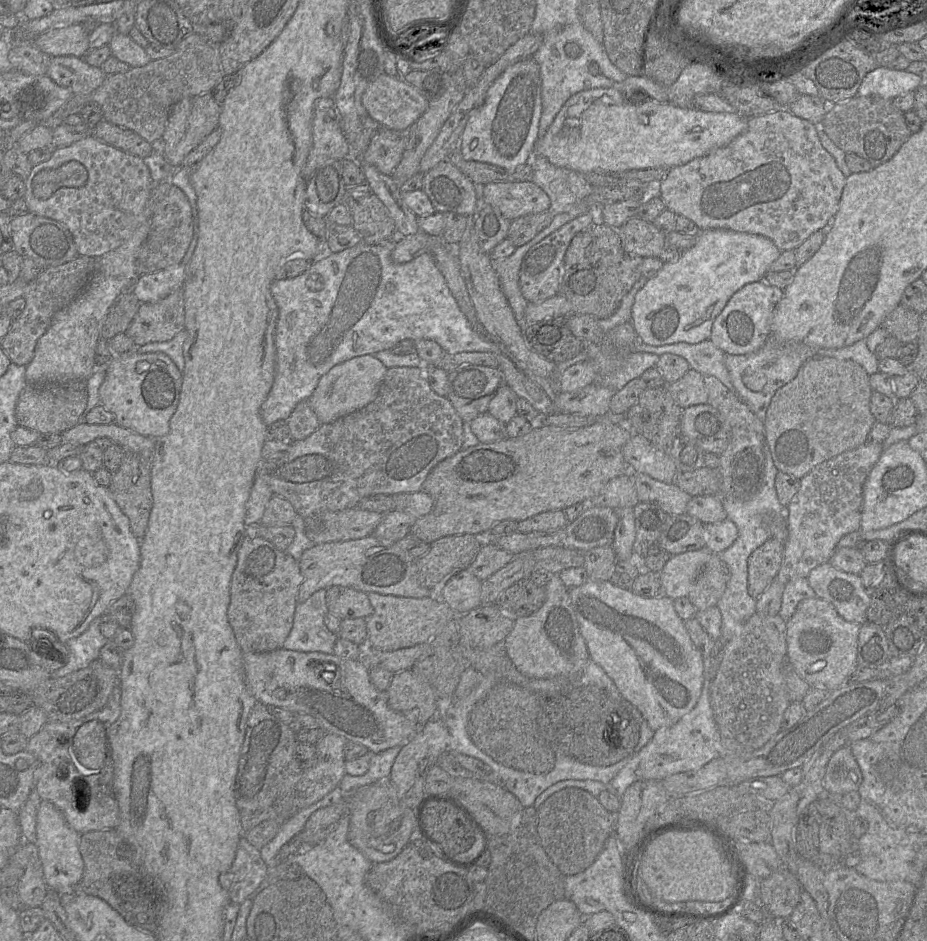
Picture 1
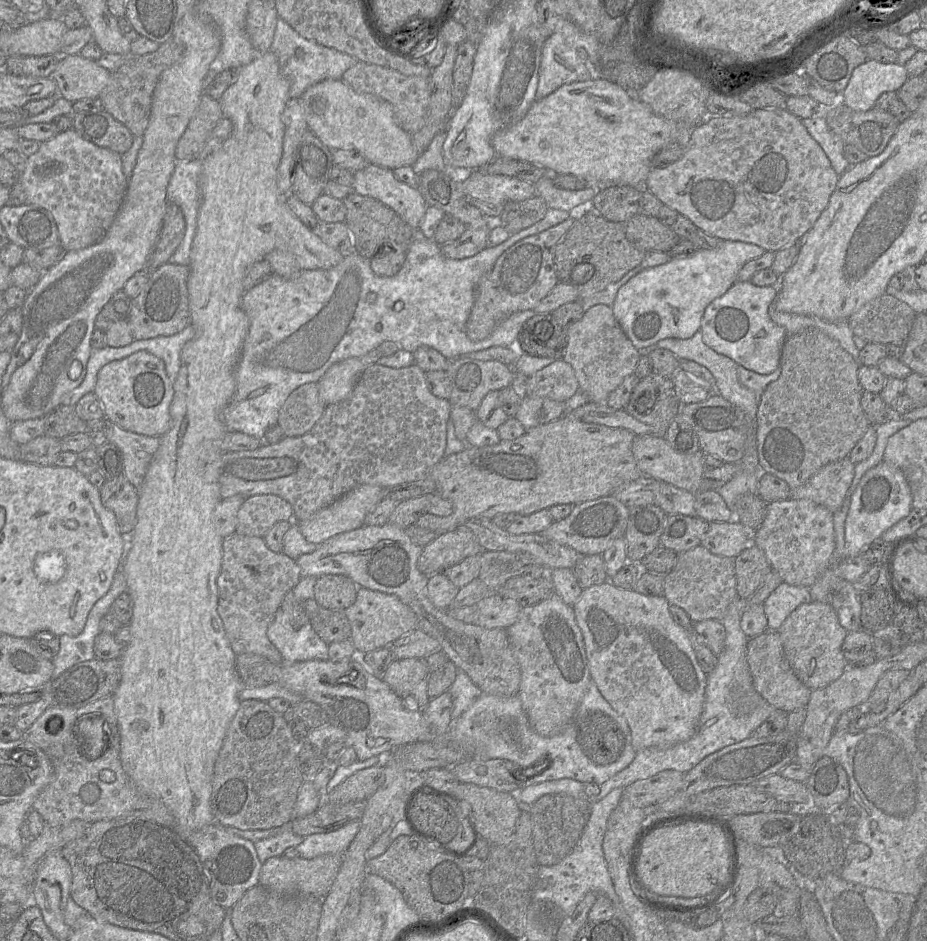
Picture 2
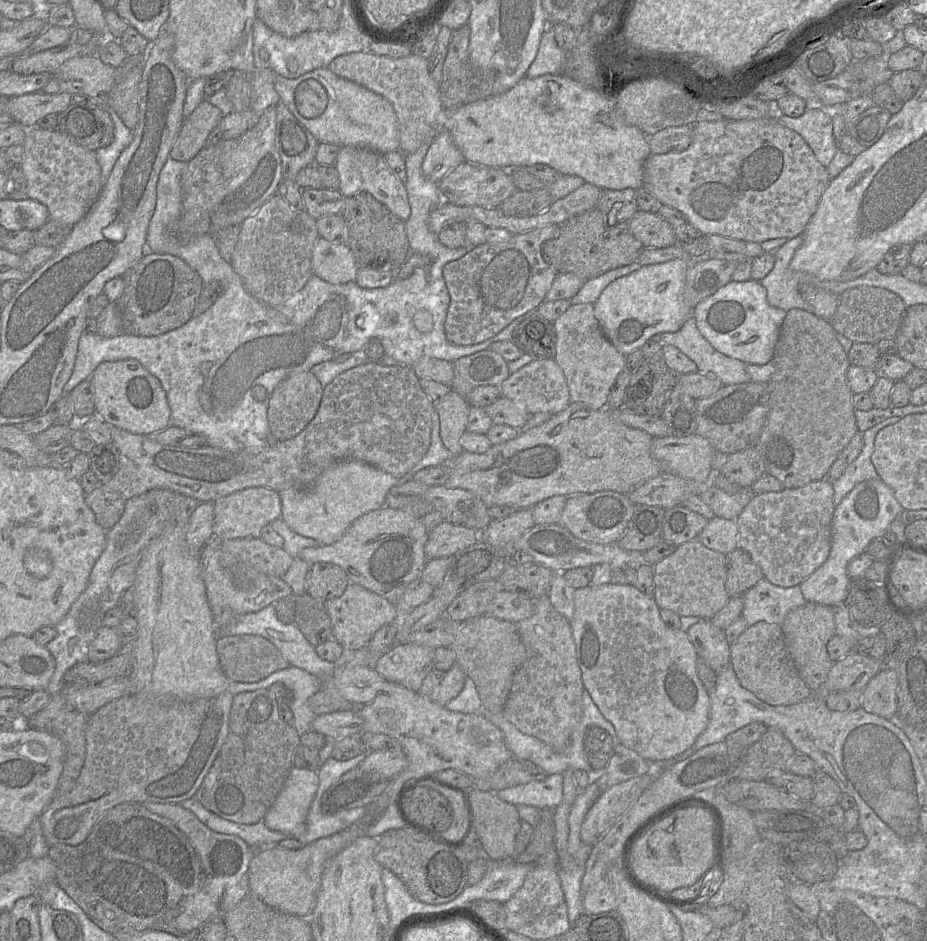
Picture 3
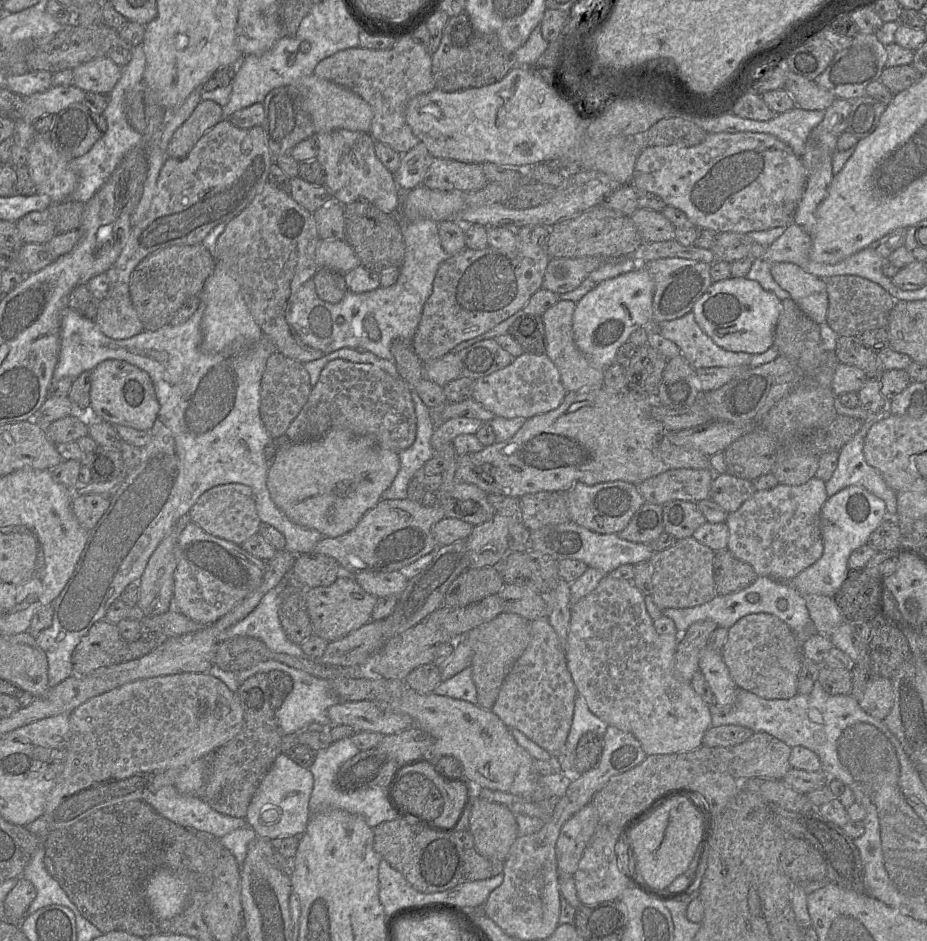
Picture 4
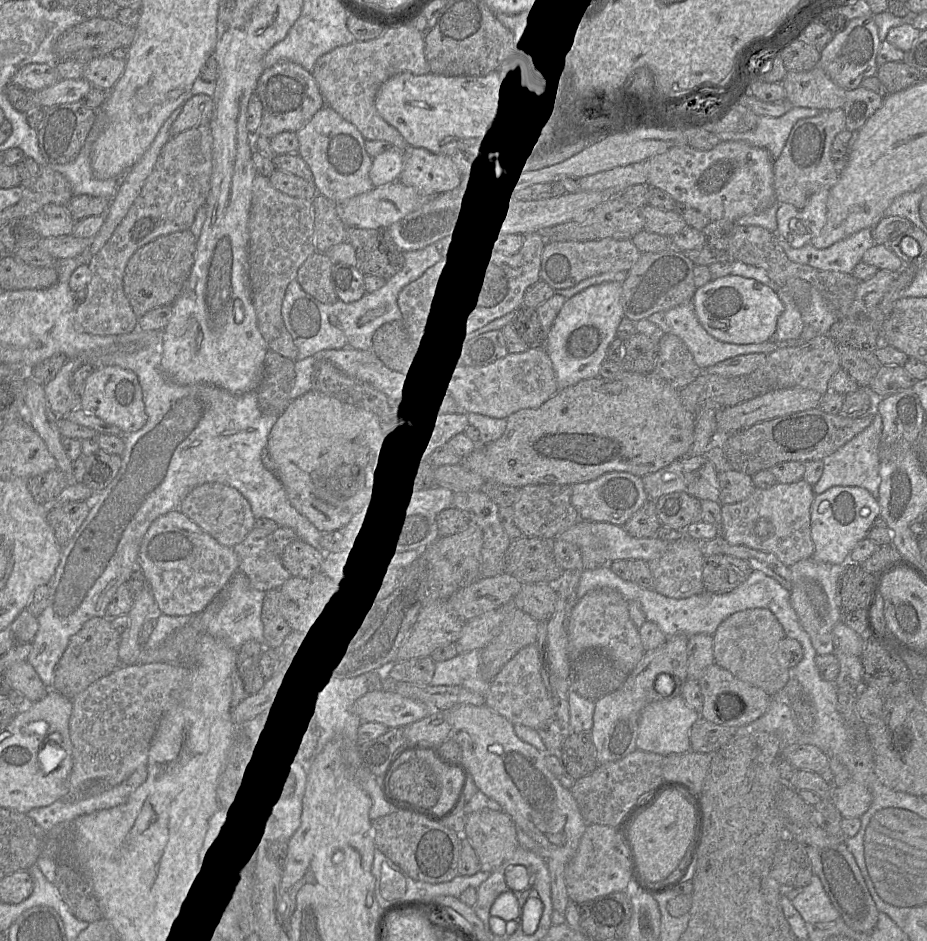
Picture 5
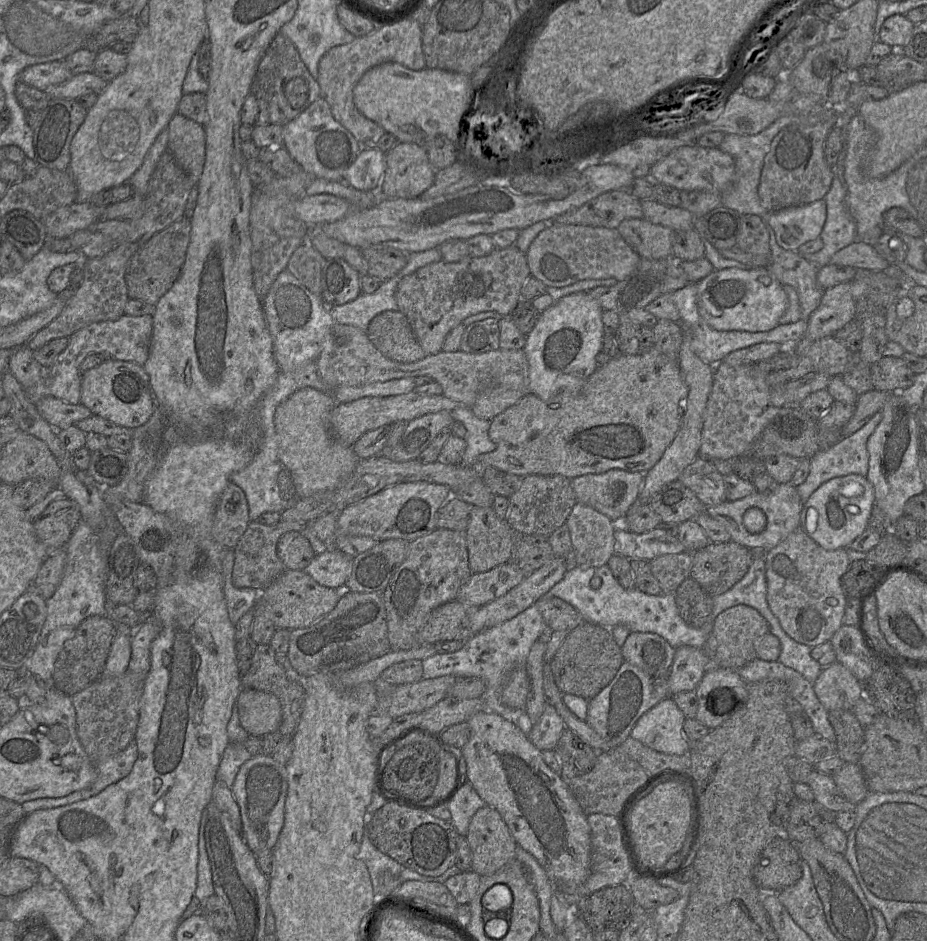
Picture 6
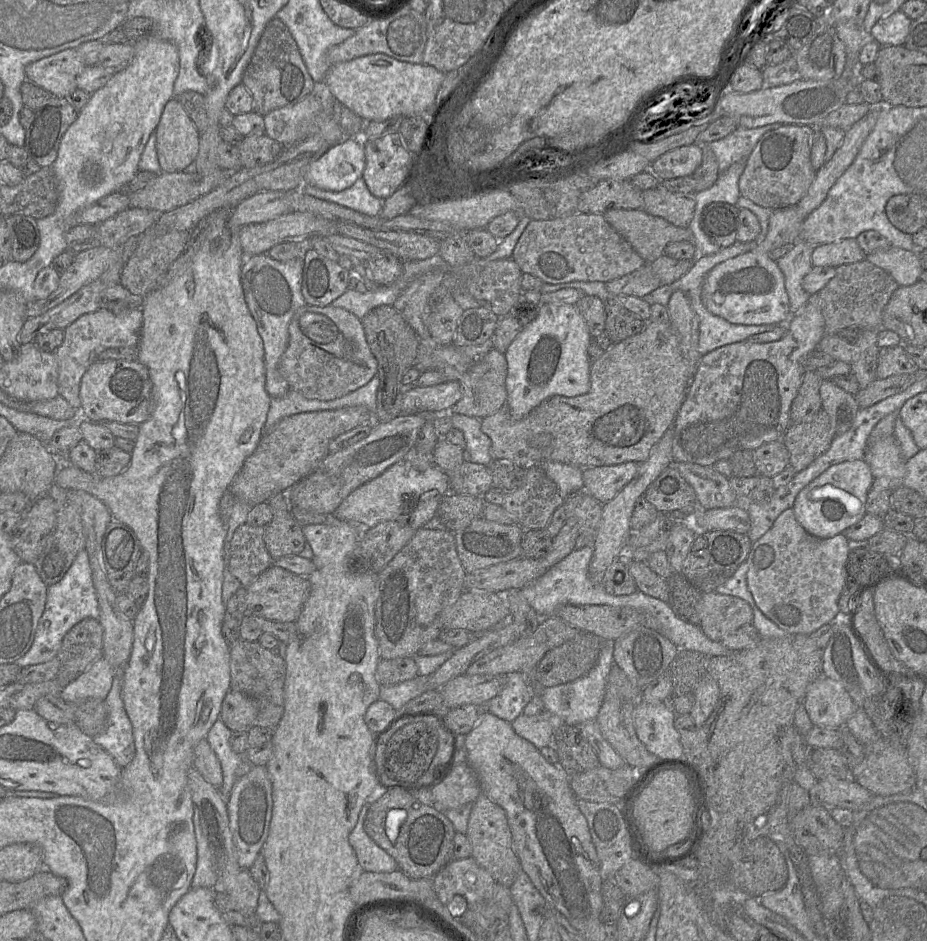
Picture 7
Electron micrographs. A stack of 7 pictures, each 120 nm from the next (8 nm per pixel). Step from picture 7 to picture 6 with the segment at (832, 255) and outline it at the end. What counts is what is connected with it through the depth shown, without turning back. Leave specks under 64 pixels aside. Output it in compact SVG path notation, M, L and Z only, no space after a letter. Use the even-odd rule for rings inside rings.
M855 242L842 248L832 256L830 264L868 271L885 271L889 267L888 262L872 245L863 242Z

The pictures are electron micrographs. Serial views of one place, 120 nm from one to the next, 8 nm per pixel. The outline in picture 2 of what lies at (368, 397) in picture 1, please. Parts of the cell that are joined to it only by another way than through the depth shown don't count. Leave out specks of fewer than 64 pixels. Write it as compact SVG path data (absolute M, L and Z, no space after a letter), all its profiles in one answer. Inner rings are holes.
M356 357L333 364L318 381L319 394L325 405L348 399L365 368Z

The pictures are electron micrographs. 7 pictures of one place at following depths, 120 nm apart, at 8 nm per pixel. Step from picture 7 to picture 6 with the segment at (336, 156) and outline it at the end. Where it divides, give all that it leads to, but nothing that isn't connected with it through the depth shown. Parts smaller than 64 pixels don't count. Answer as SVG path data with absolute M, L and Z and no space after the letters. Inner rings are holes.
M363 147L357 159L345 172L343 182L361 191L380 189L386 170L386 152Z

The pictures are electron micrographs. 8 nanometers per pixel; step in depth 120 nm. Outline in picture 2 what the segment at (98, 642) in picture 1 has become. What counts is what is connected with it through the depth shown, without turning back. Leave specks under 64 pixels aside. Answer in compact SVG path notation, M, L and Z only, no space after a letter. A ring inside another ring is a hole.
M119 569L108 592L90 610L83 631L76 636L59 636L60 649L52 660L54 670L50 682L55 681L73 665L95 658L94 641L102 632L101 620L111 611L113 603L123 592L127 592L127 581L124 572Z

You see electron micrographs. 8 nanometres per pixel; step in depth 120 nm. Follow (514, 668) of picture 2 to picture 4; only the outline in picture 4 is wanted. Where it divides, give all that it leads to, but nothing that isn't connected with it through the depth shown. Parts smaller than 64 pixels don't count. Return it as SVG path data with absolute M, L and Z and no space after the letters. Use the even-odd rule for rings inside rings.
M409 498L380 499L363 514L353 529L338 537L325 536L314 546L313 552L335 559L342 573L351 575L362 571L399 571L436 548L431 529L443 517L439 504L423 506ZM502 612L470 630L464 638L473 653L471 668L478 696L477 705L492 710L505 677L530 643L530 623L517 614Z

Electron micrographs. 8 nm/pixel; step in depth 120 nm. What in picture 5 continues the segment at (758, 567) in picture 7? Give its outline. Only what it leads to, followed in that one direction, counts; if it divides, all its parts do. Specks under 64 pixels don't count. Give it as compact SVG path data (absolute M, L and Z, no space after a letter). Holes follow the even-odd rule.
M810 558L795 563L789 569L791 571L790 602L802 628L808 633L818 655L834 653L832 630L842 621L837 583L845 571L845 565L816 562Z

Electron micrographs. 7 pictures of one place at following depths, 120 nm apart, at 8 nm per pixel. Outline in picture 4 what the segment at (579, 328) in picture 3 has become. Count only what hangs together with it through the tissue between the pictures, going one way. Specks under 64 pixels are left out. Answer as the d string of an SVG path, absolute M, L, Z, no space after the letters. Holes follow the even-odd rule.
M562 300L547 309L542 315L547 339L546 354L558 368L567 392L594 390L604 387L604 370L594 367L578 349L573 337L573 314L576 303Z

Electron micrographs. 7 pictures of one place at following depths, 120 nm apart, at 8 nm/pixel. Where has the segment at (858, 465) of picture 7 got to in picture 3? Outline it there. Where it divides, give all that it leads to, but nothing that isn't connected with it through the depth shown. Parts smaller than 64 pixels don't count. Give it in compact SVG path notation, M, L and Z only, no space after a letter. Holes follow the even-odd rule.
M880 479L867 480L856 485L835 507L832 518L831 549L826 561L800 585L807 603L821 604L837 608L843 607L847 596L850 577L848 564L858 555L865 552L870 542L888 531L892 521L903 508L894 496L893 491Z

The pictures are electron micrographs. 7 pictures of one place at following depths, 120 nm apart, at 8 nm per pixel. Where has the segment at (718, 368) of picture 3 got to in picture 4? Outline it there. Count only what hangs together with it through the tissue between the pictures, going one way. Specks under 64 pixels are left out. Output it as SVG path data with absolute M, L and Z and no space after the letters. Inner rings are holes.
M692 311L674 320L651 323L650 330L674 342L680 348L681 354L696 370L708 367L733 367L749 365L751 362L751 353L733 352L717 345L698 325Z

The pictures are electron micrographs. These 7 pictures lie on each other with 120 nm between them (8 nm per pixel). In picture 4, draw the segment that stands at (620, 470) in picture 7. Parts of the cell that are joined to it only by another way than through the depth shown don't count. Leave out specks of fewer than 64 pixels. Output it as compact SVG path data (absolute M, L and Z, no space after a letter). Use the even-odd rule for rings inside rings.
M624 481L598 483L592 486L576 483L567 494L570 521L599 534L618 534L644 503L637 486Z

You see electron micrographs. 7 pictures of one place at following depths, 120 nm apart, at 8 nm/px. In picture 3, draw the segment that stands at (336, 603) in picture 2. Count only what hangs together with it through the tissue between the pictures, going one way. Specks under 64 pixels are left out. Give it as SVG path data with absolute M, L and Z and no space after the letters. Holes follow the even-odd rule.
M314 563L306 575L307 593L322 602L340 597L349 583L345 571L332 563Z

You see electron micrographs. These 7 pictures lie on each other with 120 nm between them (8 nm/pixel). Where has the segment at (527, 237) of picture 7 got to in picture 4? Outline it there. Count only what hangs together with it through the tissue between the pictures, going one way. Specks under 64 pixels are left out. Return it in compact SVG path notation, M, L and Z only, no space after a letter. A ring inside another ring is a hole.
M586 256L577 258L551 258L547 265L542 288L557 294L576 289L583 280L608 258Z

